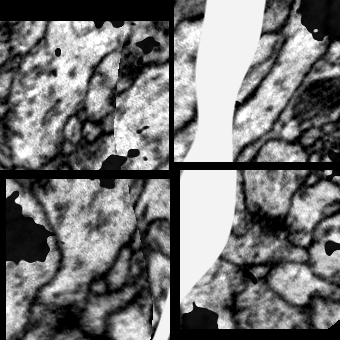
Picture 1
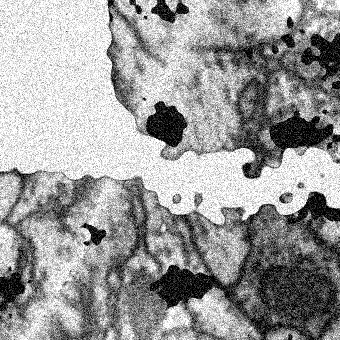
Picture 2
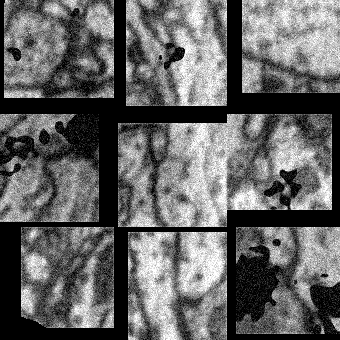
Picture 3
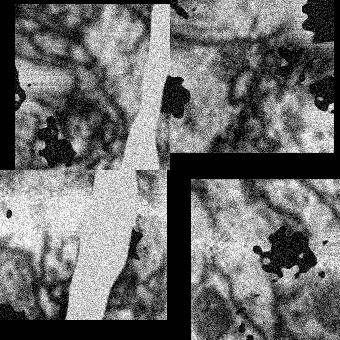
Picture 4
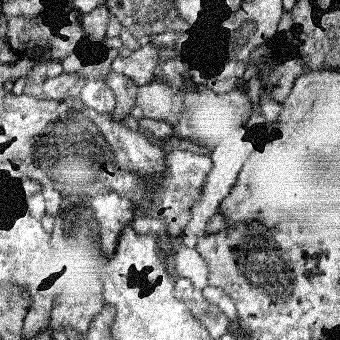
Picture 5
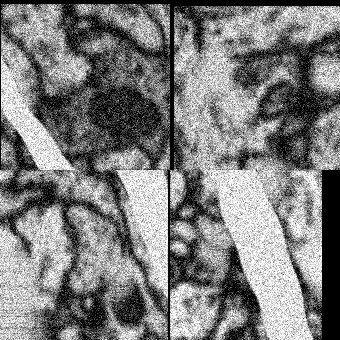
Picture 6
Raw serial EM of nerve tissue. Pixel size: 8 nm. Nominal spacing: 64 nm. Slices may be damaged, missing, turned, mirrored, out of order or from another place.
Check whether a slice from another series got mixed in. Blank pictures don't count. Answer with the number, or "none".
5

